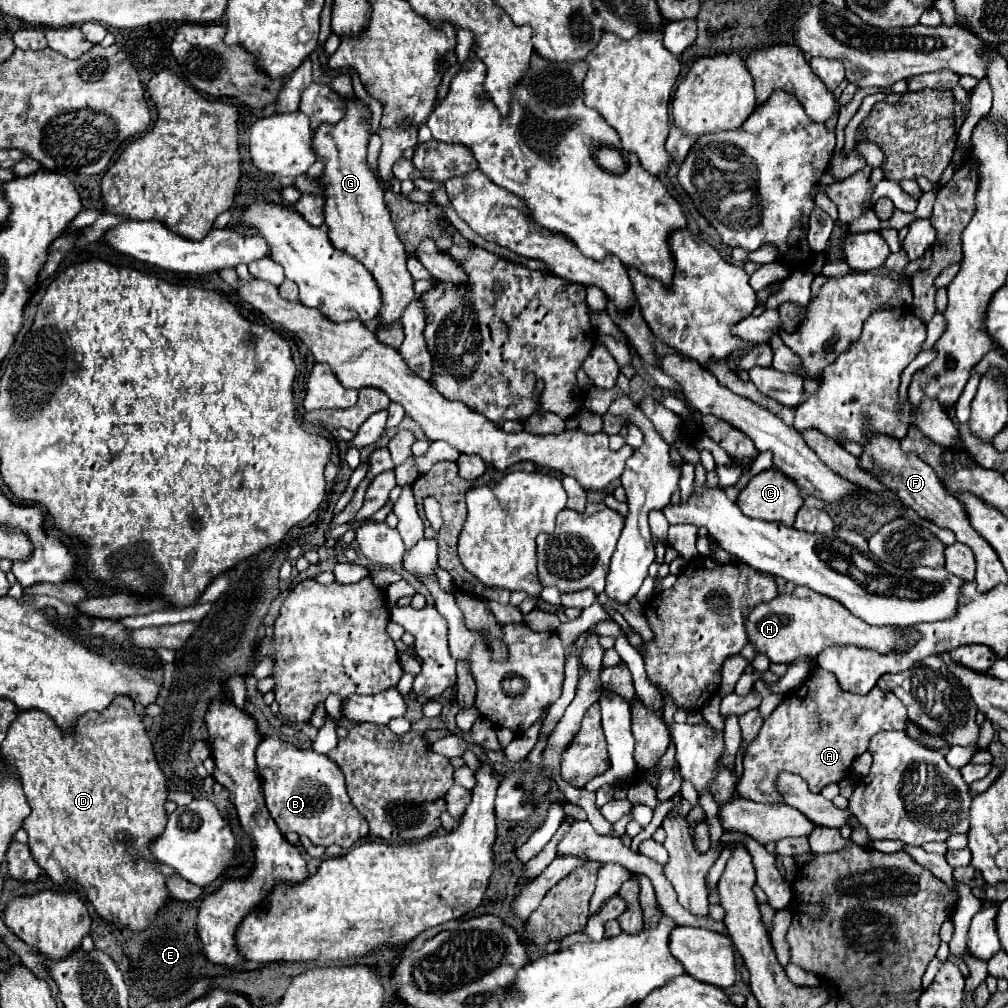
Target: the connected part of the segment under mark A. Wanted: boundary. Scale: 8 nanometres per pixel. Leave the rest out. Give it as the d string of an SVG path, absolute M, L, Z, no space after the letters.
M820 666L812 668L806 682L792 694L786 694L778 708L764 720L762 730L748 746L744 758L744 776L738 780L740 798L766 804L782 804L776 788L780 772L790 772L806 780L810 792L840 782L856 756L868 750L870 738L884 730L906 730L906 706L888 690L872 688L866 696L844 692L836 676Z

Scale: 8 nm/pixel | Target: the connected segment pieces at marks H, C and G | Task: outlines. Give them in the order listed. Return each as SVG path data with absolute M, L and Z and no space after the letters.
M796 586L788 594L778 594L770 602L760 602L744 620L748 632L748 644L754 646L756 654L766 654L770 662L786 664L792 658L800 658L804 654L818 656L824 646L860 646L878 652L890 650L910 650L914 642L918 642L916 632L904 634L900 628L890 626L868 626L860 622L860 618L848 614L844 606L824 594L816 594L808 586Z
M770 468L750 478L736 504L748 518L792 526L796 512L802 506L802 498L792 478Z
M346 98L346 106L348 106L348 114L336 126L324 126L324 130L320 130L320 134L314 134L314 152L318 158L326 160L326 170L322 172L324 196L326 196L324 214L326 214L326 224L330 228L328 236L330 236L332 246L350 254L358 262L362 262L366 266L366 270L374 276L374 280L382 292L382 308L378 314L378 322L386 328L386 326L400 322L406 306L416 298L414 280L412 280L410 272L406 270L406 258L408 258L406 248L398 240L392 220L390 220L390 214L388 214L388 208L384 206L384 190L380 190L376 176L366 166L366 144L370 140L370 116L372 116L370 108L362 100L348 100L348 98Z

